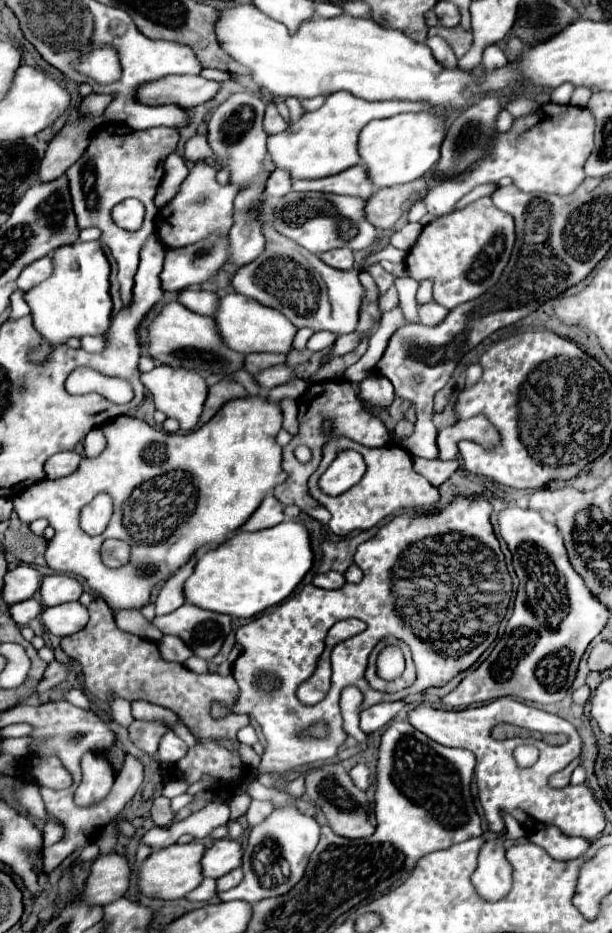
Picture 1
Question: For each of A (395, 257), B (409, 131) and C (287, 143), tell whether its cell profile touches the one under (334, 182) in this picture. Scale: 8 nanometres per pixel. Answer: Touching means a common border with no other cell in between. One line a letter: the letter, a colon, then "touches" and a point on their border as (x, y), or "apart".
A: apart
B: touches (368, 175)
C: touches (327, 175)

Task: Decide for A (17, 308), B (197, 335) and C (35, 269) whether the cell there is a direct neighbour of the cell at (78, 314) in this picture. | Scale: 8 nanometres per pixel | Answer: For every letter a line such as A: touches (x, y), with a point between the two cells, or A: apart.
A: touches (25, 302)
B: apart
C: touches (47, 278)

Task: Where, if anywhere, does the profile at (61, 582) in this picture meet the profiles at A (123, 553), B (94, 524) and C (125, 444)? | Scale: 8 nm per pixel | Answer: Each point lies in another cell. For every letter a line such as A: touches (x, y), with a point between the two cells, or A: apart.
A: apart
B: apart
C: touches (74, 576)

